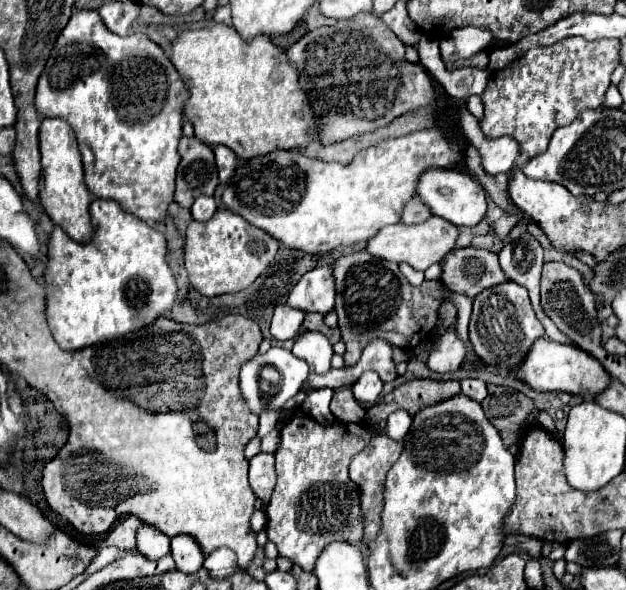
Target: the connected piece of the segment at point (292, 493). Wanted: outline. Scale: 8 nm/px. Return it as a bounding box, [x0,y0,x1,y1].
[267,412,373,572]

